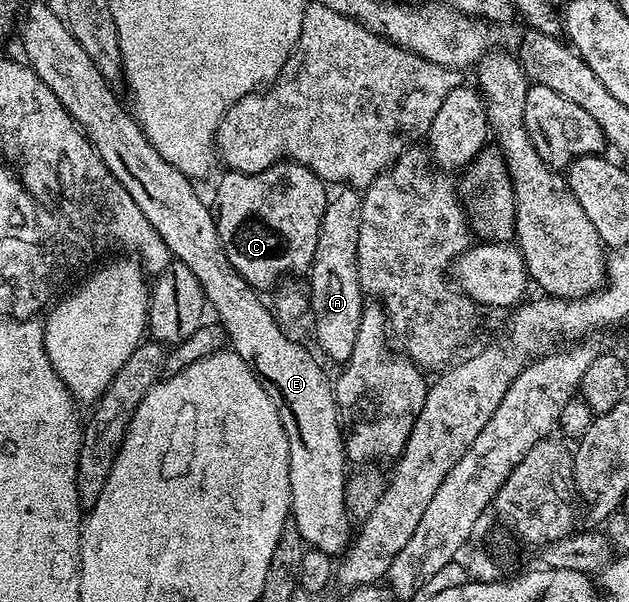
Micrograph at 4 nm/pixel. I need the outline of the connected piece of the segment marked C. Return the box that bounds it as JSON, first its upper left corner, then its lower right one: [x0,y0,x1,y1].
[214,160,330,290]

